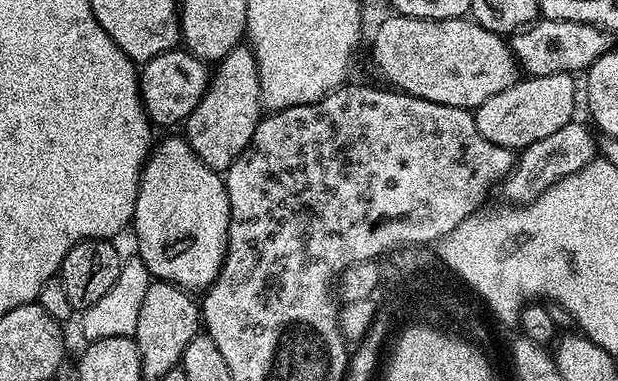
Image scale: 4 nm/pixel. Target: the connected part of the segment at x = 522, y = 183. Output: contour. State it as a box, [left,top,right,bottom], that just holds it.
[501,120,597,204]

